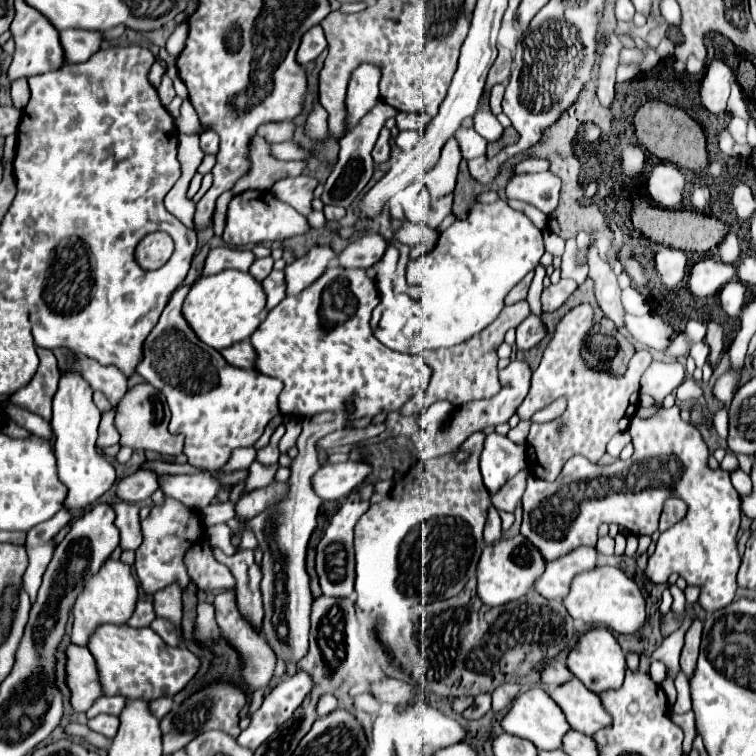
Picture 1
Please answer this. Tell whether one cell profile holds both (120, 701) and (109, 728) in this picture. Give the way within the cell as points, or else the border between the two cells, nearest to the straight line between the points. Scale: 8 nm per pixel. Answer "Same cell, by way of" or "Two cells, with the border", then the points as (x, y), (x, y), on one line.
Two cells, with the border (86, 719), (94, 718), (94, 716), (97, 716), (101, 713), (119, 716)

